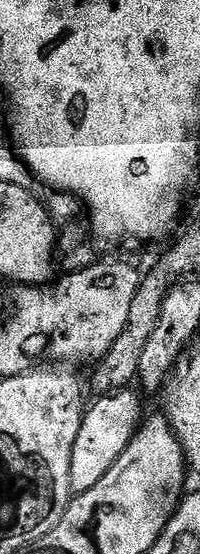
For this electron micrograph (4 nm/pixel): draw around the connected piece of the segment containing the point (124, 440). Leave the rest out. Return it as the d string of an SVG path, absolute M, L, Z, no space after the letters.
M131 389L104 394L86 410L82 417L79 435L75 439L71 457L71 485L74 494L86 493L107 473L126 450L134 433L140 428L141 401Z

